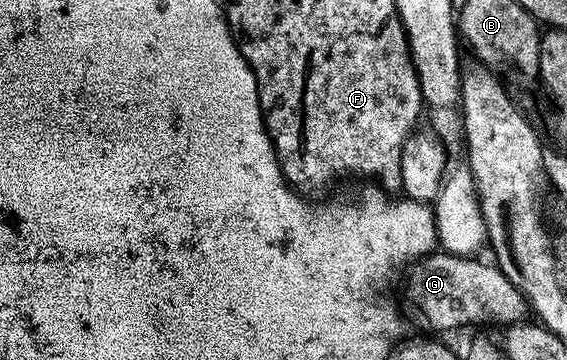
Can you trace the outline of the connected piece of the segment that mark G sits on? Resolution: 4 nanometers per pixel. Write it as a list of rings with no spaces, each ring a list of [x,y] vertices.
[[[433,251],[406,266],[406,287],[403,301],[413,322],[431,331],[451,331],[481,322],[486,315],[503,325],[524,320],[529,313],[529,302],[506,273],[496,264],[479,261],[477,257],[461,257],[446,251]]]

